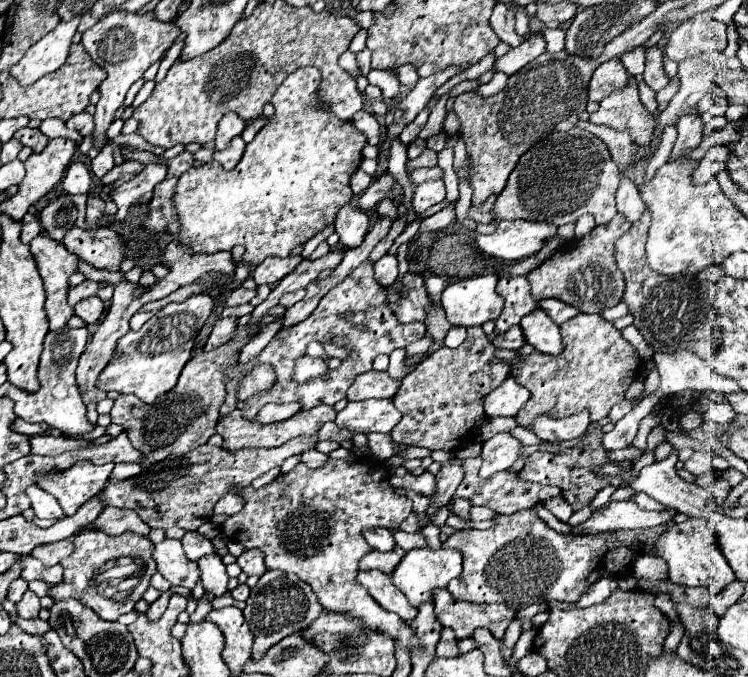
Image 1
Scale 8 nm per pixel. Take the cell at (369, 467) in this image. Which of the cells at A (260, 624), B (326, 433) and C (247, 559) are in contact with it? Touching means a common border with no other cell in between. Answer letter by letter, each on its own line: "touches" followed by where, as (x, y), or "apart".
A: touches (300, 580)
B: apart
C: touches (263, 556)

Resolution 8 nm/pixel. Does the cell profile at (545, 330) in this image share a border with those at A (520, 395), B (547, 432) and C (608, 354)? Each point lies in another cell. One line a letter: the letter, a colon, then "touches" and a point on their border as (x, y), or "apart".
A: apart
B: apart
C: touches (559, 352)

